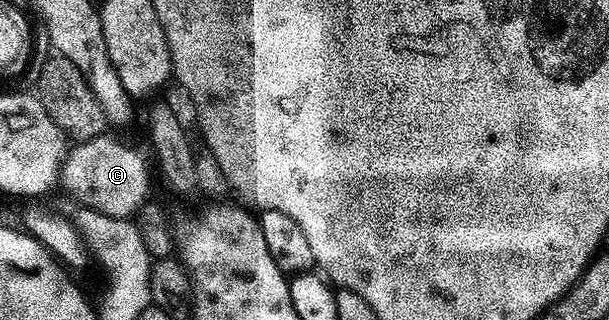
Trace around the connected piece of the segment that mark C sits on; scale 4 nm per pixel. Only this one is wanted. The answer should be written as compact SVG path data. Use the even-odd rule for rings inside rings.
M106 132L86 142L77 142L68 151L62 171L63 186L66 186L81 206L103 212L103 216L132 219L146 202L149 194L149 162L133 146L112 138Z

